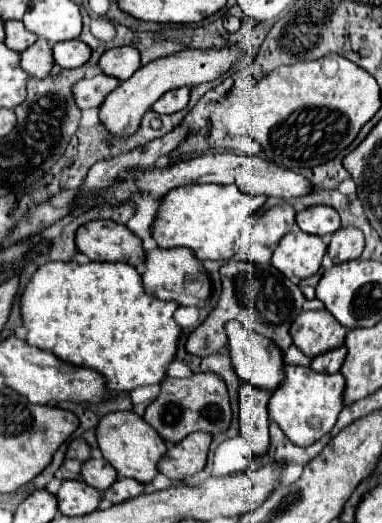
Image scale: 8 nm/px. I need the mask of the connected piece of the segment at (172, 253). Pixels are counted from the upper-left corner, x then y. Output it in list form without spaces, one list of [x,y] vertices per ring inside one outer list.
[[[155,248],[155,250],[147,252],[143,284],[157,298],[175,300],[181,306],[203,306],[203,304],[207,304],[209,292],[211,292],[211,284],[209,284],[209,278],[201,266],[201,262],[187,248],[171,248],[171,250]]]

